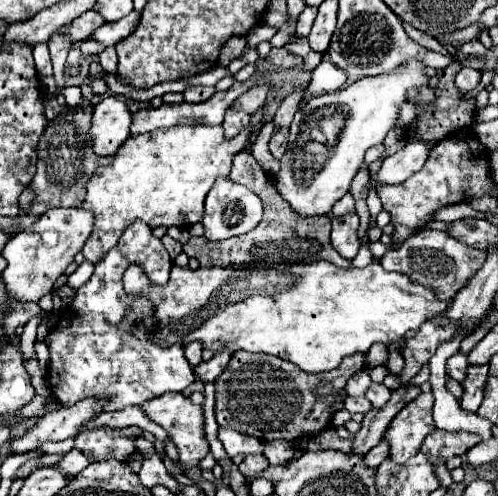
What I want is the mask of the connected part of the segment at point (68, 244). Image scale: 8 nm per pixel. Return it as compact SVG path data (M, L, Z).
M49 208L43 216L37 218L37 222L33 226L11 236L11 240L5 244L5 248L1 252L1 256L7 260L7 268L3 270L3 282L9 290L9 296L23 300L23 302L37 302L41 296L49 294L53 290L57 278L73 262L73 256L77 252L81 252L91 230L93 230L93 214L89 210L83 210L83 208Z

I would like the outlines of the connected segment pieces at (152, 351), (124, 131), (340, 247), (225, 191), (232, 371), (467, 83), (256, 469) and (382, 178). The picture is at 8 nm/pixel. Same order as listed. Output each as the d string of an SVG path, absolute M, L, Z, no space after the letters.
M141 220L133 222L131 226L125 228L125 234L119 238L117 246L109 250L101 262L95 264L93 276L75 292L69 308L61 314L59 322L55 328L45 338L45 344L49 346L51 352L51 364L49 364L49 386L53 390L53 396L63 404L63 406L73 406L75 402L91 396L99 396L103 392L113 394L113 402L105 410L121 410L125 406L133 404L145 404L165 392L183 392L193 380L193 368L185 360L185 350L183 344L171 344L167 348L161 348L161 344L155 338L155 310L153 304L143 296L143 294L127 294L123 290L121 278L123 272L131 266L137 264L141 266L151 284L165 286L169 280L169 270L173 268L173 262L161 244L159 238L151 234L151 228L143 224Z
M103 94L101 102L95 104L93 112L93 150L97 150L97 154L101 156L115 154L131 134L131 116L133 114L121 96Z
M343 214L331 220L333 230L331 230L331 246L347 260L353 260L357 250L359 250L359 238L357 238L357 228L359 228L359 216L357 214Z
M217 178L213 188L209 190L205 198L205 238L207 240L227 240L233 236L241 236L249 230L253 230L263 218L263 204L257 194L253 194L249 188L233 182L231 178Z
M239 350L233 354L223 374L215 380L217 424L221 428L233 428L241 434L253 436L261 442L271 442L271 440L293 442L299 438L313 438L323 428L327 428L331 420L331 406L333 406L333 400L313 396L315 384L319 384L321 380L327 380L335 388L343 390L347 380L363 368L365 368L363 354L347 356L331 372L309 374L283 358Z
M461 68L461 72L455 78L455 86L459 92L469 92L473 90L481 80L481 72L475 68Z
M247 454L247 460L243 460L239 464L239 472L247 478L247 480L255 480L259 478L259 474L269 466L269 462L265 462L263 454Z
M413 140L407 142L399 152L393 156L387 156L381 164L381 170L377 172L377 184L397 184L415 174L423 168L425 160L429 158L431 144L425 140Z

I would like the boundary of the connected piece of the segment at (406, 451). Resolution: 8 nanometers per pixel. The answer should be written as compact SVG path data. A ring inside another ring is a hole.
M421 392L413 402L409 402L409 406L405 406L405 410L401 410L393 418L389 430L385 432L385 438L389 440L391 446L389 458L393 462L405 464L419 452L425 436L435 428L431 410L433 410L433 394Z

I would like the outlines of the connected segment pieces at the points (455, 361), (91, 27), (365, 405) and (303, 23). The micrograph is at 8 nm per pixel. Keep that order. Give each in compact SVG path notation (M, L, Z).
M457 352L453 358L449 358L447 362L447 370L449 370L449 376L457 382L463 382L463 378L467 376L467 368L469 368L469 358L467 354L463 352Z
M89 10L85 16L79 16L77 20L73 20L73 26L69 26L69 40L71 42L87 40L103 24L105 24L105 18L101 18L101 14L95 14L95 10Z
M349 396L349 398L345 400L345 408L347 408L351 414L355 414L355 412L367 414L369 410L373 410L373 404L371 404L367 398L353 398L353 396Z
M307 6L307 8L299 14L299 18L297 18L297 34L299 34L299 36L307 36L307 34L309 34L315 16L317 16L317 8L315 8L315 6Z

